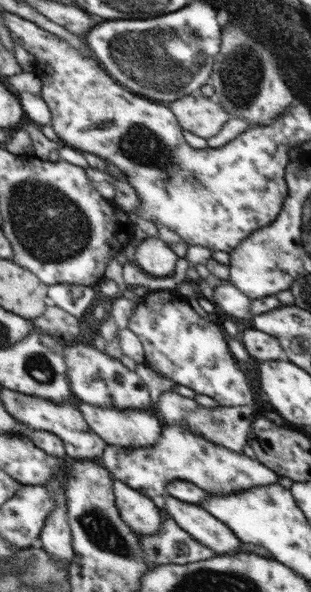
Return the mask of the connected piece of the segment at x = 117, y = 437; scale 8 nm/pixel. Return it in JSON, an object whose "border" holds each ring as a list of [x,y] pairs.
{"border":[[[87,403],[79,405],[89,427],[108,445],[145,448],[162,434],[163,422],[156,410],[101,409]]]}

